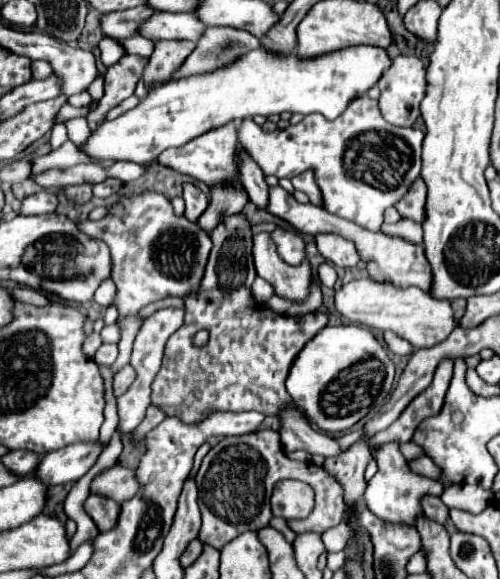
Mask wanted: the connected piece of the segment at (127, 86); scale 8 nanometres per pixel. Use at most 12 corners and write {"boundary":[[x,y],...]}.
{"boundary":[[124,55],[104,75],[106,93],[87,116],[92,130],[133,95],[146,59]]}

